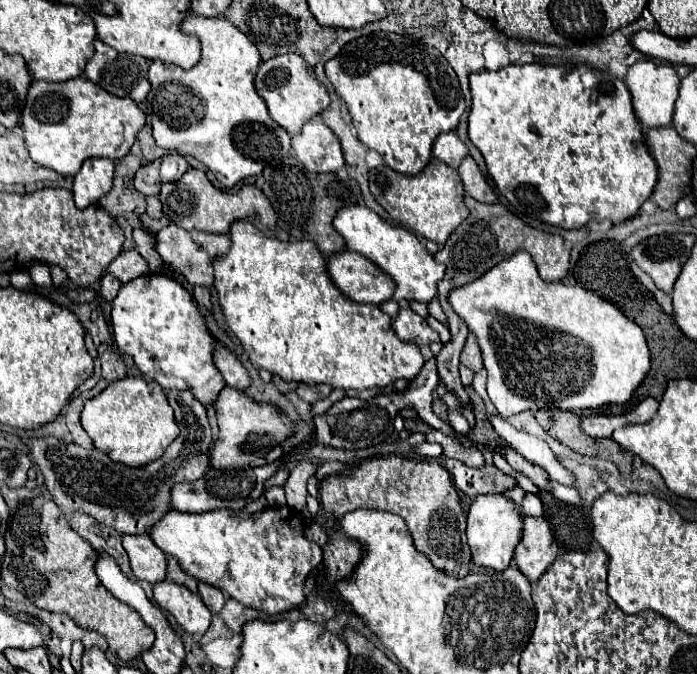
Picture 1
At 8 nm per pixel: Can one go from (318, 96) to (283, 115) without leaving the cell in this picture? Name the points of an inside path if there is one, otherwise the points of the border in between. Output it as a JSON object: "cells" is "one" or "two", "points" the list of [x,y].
{"cells":"one","points":[[299,98]]}

